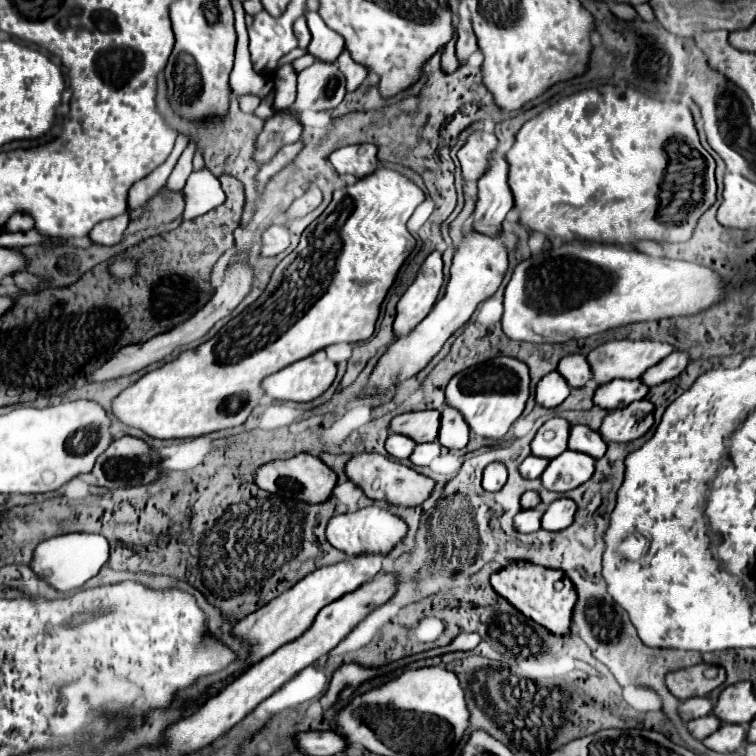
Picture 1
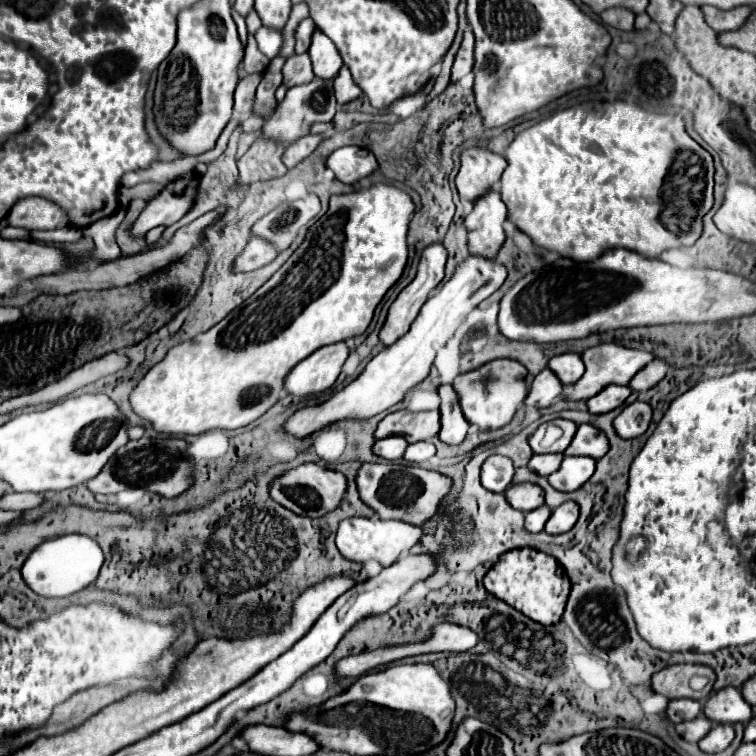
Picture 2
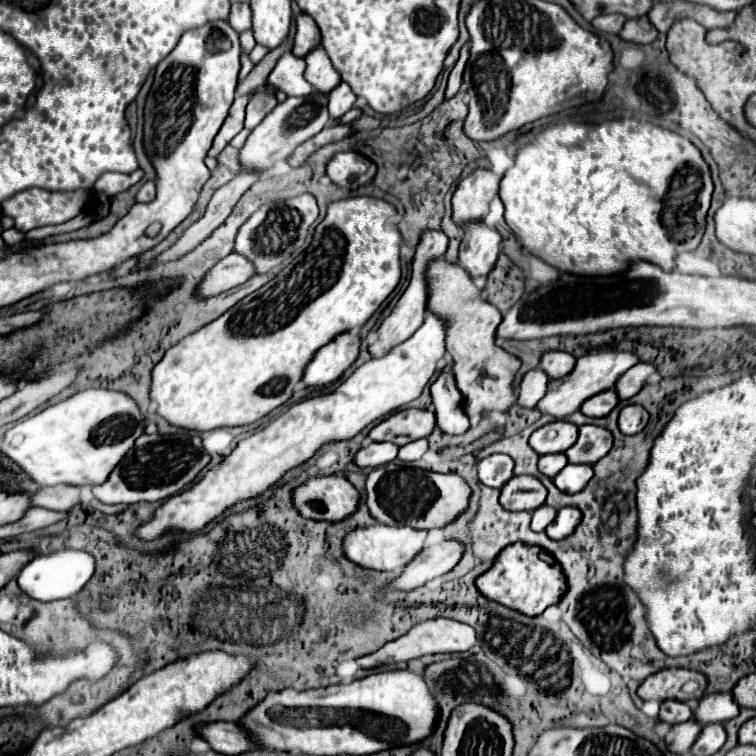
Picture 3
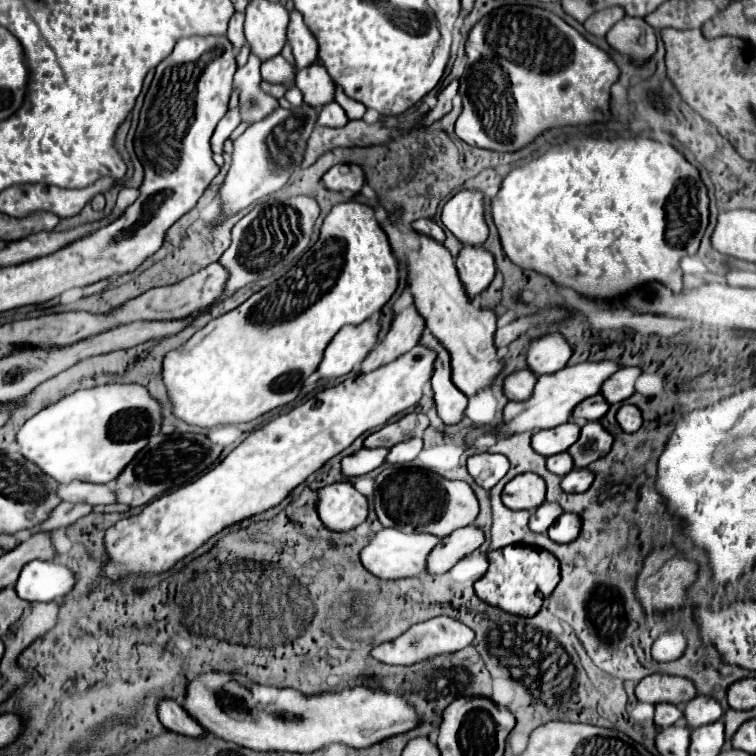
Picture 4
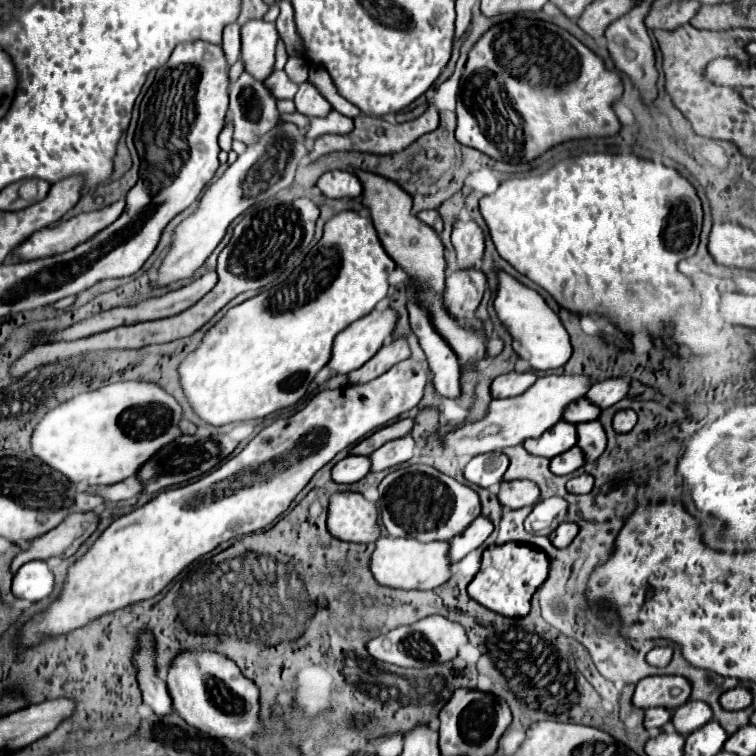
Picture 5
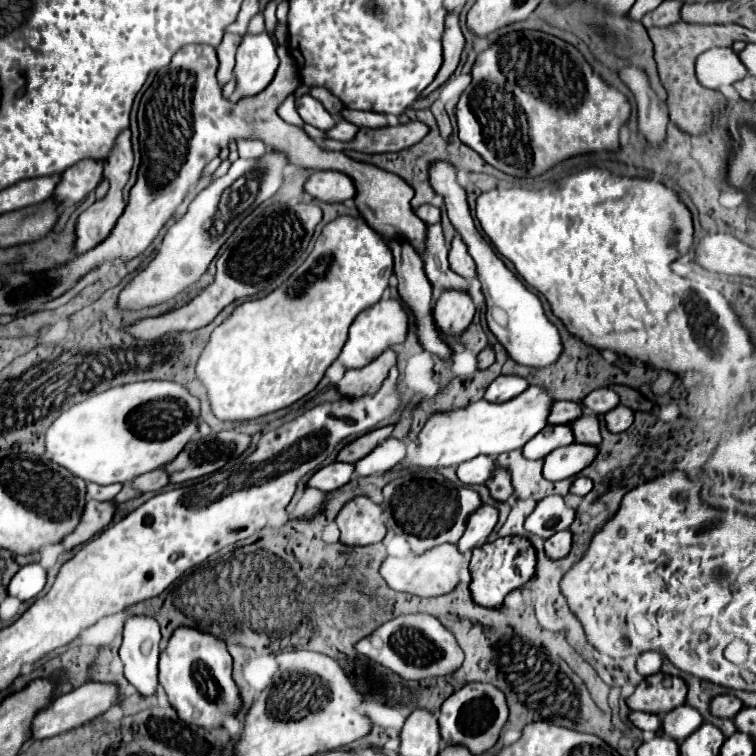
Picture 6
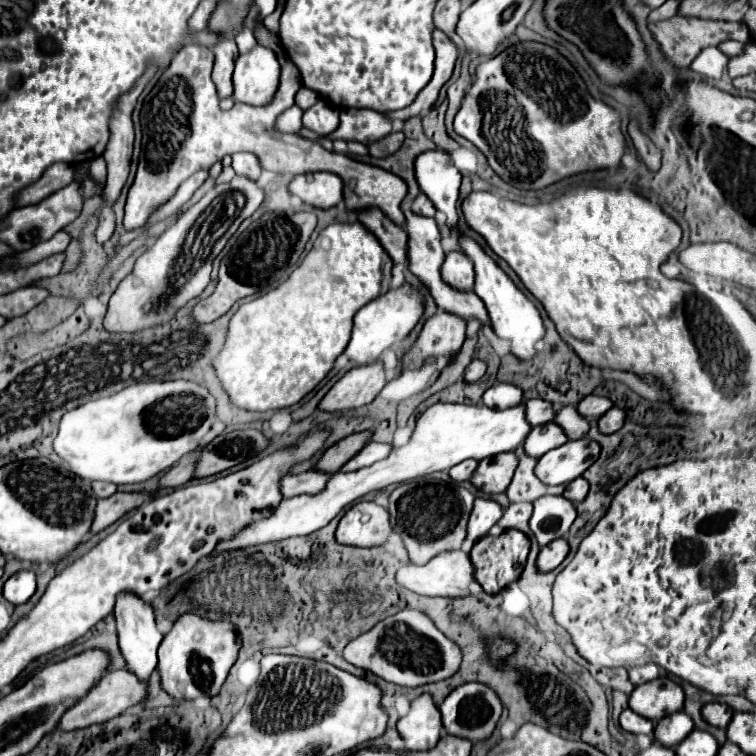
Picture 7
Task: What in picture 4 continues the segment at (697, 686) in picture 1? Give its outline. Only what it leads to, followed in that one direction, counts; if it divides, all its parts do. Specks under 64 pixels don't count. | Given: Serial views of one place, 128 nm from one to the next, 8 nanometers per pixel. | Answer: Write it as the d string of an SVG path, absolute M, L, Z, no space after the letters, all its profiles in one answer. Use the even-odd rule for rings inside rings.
M652 674L642 678L636 686L636 698L648 704L658 704L658 702L684 704L690 702L694 696L696 696L694 684L688 678L680 676Z

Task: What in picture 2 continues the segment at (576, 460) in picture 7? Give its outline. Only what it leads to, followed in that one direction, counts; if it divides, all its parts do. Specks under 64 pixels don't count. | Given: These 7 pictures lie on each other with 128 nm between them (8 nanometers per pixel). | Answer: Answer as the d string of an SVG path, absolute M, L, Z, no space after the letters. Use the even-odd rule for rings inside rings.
M540 454L540 456L532 456L530 460L530 470L542 476L550 476L552 472L556 472L562 464L564 454Z

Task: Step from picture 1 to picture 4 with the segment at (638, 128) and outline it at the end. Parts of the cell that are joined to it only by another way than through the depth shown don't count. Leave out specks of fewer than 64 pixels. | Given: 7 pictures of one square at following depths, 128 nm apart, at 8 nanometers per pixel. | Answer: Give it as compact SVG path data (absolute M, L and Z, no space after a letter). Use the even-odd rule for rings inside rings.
M632 138L632 140L578 140L576 144L562 144L550 148L544 156L538 160L532 160L530 164L524 164L520 168L514 168L502 182L502 188L490 202L490 212L494 218L494 224L500 234L500 244L504 254L520 268L534 270L546 278L550 278L558 286L566 286L576 290L582 296L594 298L594 300L614 300L624 294L628 294L632 288L638 288L640 284L656 282L660 280L664 286L672 288L672 292L682 290L682 270L680 270L680 258L682 256L692 256L696 254L700 246L700 238L708 226L708 194L706 186L700 180L698 170L686 162L686 158L674 150L668 144L656 142L656 140L646 140L646 138Z

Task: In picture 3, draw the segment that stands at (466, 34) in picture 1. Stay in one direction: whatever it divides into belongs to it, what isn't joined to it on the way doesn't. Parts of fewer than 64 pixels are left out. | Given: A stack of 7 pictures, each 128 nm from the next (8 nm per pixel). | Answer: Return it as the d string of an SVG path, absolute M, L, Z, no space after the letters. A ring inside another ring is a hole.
M470 42L464 44L464 48L462 48L462 52L460 52L460 58L458 58L456 66L454 66L452 72L450 72L448 88L446 88L446 92L444 92L444 98L446 98L446 100L450 100L450 98L458 92L458 88L460 88L460 84L462 84L462 72L464 72L466 60L468 60L468 50L470 50Z

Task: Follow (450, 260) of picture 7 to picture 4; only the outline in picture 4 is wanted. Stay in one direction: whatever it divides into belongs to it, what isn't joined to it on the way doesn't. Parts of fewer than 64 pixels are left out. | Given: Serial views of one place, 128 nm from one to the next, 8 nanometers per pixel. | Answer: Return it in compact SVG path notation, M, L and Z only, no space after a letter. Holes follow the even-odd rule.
M462 190L456 196L452 196L442 210L444 226L464 246L482 246L488 238L482 200L484 200L482 192Z

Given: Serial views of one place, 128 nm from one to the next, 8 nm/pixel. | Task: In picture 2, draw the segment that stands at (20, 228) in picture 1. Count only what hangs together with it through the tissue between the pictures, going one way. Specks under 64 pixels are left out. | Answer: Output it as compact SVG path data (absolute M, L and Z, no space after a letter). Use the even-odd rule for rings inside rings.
M28 196L18 200L10 214L8 214L10 226L26 228L26 230L54 230L54 228L64 228L68 224L68 214L38 196Z

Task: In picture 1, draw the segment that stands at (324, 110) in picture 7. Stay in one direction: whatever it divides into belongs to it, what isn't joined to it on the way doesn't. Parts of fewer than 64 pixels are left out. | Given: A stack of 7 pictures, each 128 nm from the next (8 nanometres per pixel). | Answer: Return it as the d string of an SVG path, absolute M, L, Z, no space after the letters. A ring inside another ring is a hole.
M308 12L306 20L308 20L308 28L312 32L312 42L308 46L308 52L316 60L336 62L336 58L344 50L344 40L324 24L324 20L318 16L318 12Z

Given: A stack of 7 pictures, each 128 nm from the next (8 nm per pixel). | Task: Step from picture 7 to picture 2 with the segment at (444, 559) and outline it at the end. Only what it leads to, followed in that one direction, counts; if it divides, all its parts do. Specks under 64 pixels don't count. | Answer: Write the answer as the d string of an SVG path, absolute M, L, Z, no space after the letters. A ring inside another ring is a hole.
M348 518L340 524L336 534L336 546L346 560L364 564L366 560L378 560L382 566L390 566L398 560L402 552L408 552L422 538L422 528L398 522L398 520L380 520L380 518Z

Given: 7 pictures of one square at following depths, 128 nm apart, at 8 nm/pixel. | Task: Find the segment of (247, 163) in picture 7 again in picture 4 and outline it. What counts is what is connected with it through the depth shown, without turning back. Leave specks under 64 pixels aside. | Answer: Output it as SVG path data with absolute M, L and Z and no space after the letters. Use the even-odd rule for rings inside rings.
M248 58L248 64L234 74L234 90L238 90L238 110L246 124L254 124L264 116L270 116L278 108L278 100L260 90L260 60Z

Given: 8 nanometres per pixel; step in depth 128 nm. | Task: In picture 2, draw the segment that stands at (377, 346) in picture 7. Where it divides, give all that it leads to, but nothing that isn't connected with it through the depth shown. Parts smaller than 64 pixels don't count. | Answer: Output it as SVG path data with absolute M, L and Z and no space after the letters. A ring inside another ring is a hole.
M336 342L332 346L322 346L300 364L286 378L286 392L294 396L308 396L314 392L328 390L340 376L342 364L346 362L350 350L346 342Z

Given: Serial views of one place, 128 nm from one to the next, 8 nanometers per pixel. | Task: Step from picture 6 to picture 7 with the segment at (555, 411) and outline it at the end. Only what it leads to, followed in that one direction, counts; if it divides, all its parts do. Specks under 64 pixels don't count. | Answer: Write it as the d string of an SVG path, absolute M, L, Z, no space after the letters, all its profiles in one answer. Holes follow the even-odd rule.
M526 400L524 406L528 408L528 424L532 426L546 424L554 418L554 408L546 400Z

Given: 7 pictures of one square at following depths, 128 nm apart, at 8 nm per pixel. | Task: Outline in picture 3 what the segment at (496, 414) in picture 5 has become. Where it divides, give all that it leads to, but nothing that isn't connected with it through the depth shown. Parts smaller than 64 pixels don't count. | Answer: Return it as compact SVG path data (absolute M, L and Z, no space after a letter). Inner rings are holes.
M602 350L596 354L586 354L576 360L576 366L572 368L572 372L568 376L548 382L548 392L544 394L540 404L536 404L536 410L542 414L548 414L548 416L554 416L556 420L562 420L562 418L570 416L572 412L576 412L584 400L588 400L604 390L610 390L616 384L616 380L638 362L640 360L634 354L620 352L620 350L618 352L616 350Z

